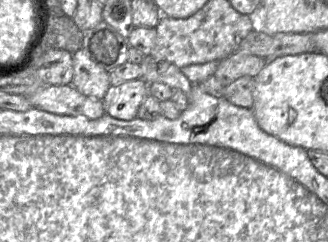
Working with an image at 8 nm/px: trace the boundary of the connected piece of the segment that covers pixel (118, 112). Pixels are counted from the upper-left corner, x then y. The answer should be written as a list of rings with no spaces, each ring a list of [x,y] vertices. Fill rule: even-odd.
[[[142,78],[111,85],[102,99],[105,114],[119,120],[135,119],[147,95],[148,83]]]

